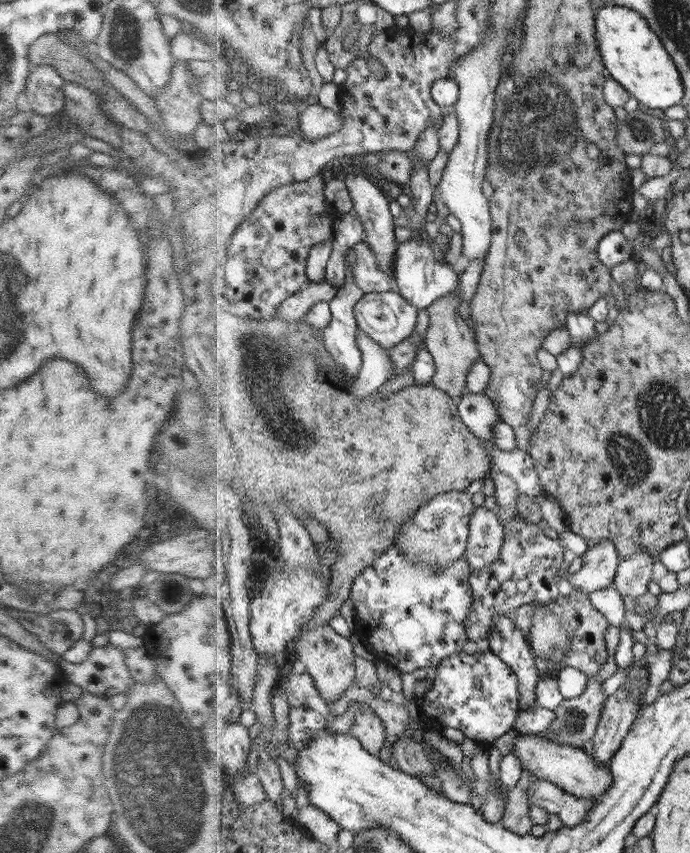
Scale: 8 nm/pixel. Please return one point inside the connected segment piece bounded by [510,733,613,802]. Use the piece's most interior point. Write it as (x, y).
(571, 768)

